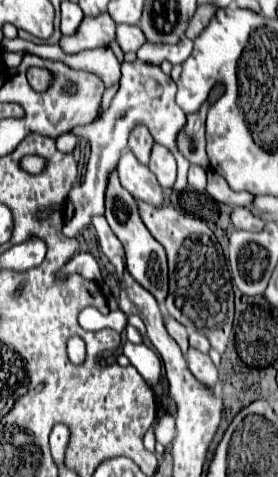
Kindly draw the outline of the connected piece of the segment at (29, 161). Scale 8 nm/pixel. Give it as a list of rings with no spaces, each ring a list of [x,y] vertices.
[[[25,156],[21,160],[21,168],[29,174],[41,174],[45,170],[45,166],[47,166],[47,160],[41,156]]]

